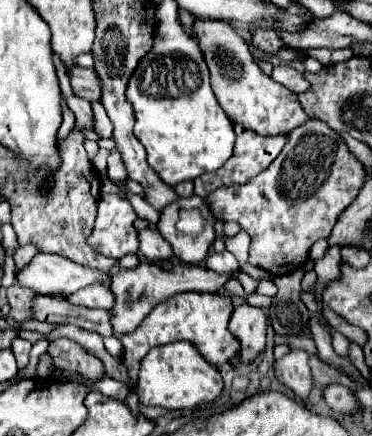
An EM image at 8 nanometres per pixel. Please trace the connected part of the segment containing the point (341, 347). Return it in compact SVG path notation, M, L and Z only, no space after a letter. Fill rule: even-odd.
M327 326L327 328L329 328L329 334L331 334L331 338L333 338L333 348L335 348L335 352L337 352L339 356L347 356L349 340L347 340L341 332L337 332L335 328L331 328L331 326Z

